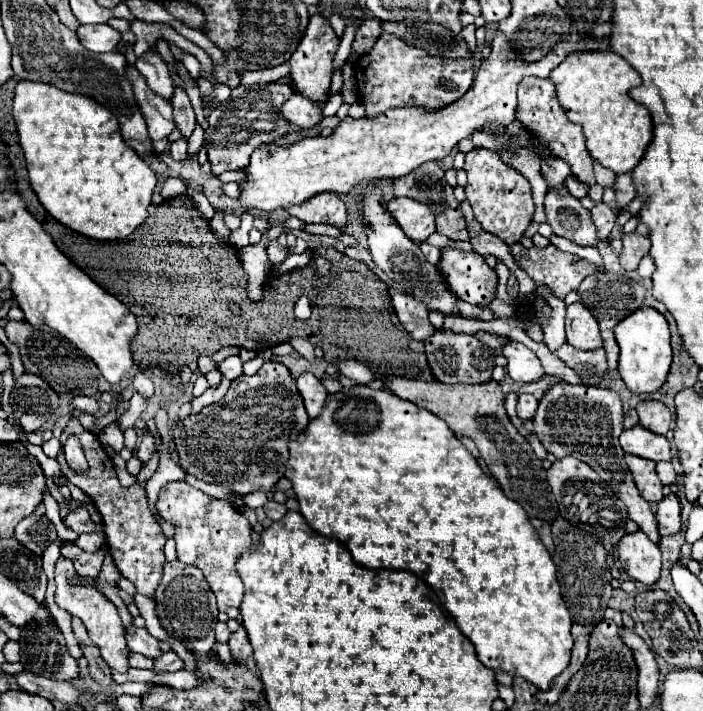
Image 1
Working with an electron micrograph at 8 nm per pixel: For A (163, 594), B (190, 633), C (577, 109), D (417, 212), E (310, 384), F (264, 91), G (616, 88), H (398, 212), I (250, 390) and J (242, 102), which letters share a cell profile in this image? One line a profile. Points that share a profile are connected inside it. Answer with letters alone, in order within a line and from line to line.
A B
C G
D H
E
F J
I

